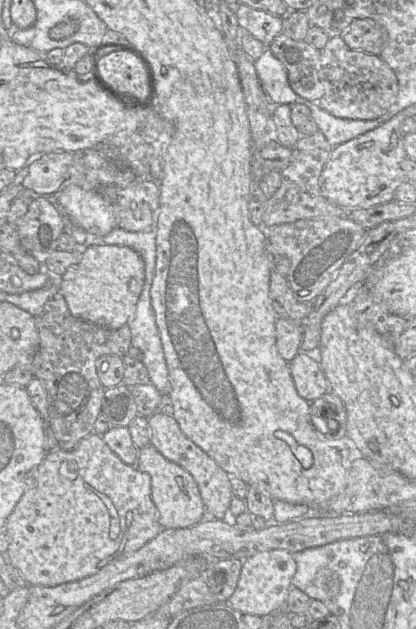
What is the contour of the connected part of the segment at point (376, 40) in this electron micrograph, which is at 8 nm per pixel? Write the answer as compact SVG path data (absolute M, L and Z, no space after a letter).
M372 19L353 20L342 38L346 45L352 49L373 55L380 55L387 40L387 30Z

